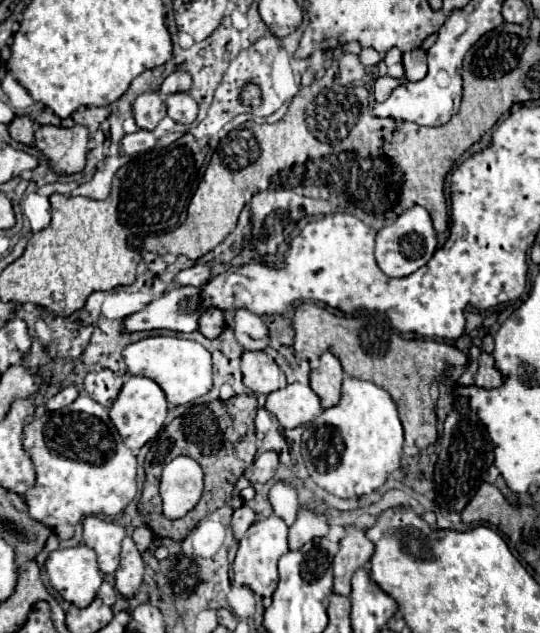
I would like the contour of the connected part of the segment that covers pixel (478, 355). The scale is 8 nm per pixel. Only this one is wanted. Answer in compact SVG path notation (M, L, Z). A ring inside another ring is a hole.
M471 347L469 365L465 373L459 377L459 385L471 385L471 383L477 387L485 387L485 389L503 385L503 375L495 367L493 355L481 351L479 347Z

